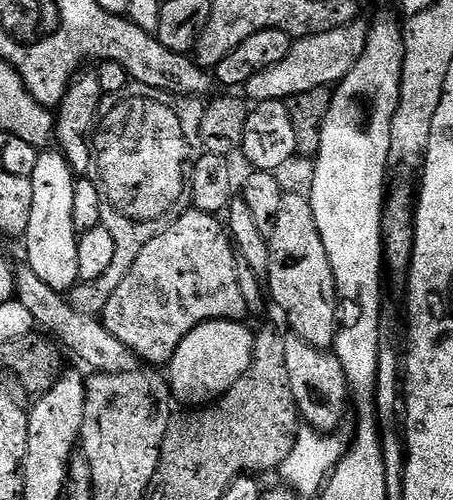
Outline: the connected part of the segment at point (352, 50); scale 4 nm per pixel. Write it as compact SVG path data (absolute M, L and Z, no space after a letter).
M359 19L350 25L324 31L320 35L297 38L291 44L288 55L284 55L284 59L280 59L276 67L268 67L268 71L260 71L260 75L252 75L252 79L248 79L248 83L244 86L245 96L254 103L286 101L316 87L337 86L364 55L368 34L368 25L364 21Z

